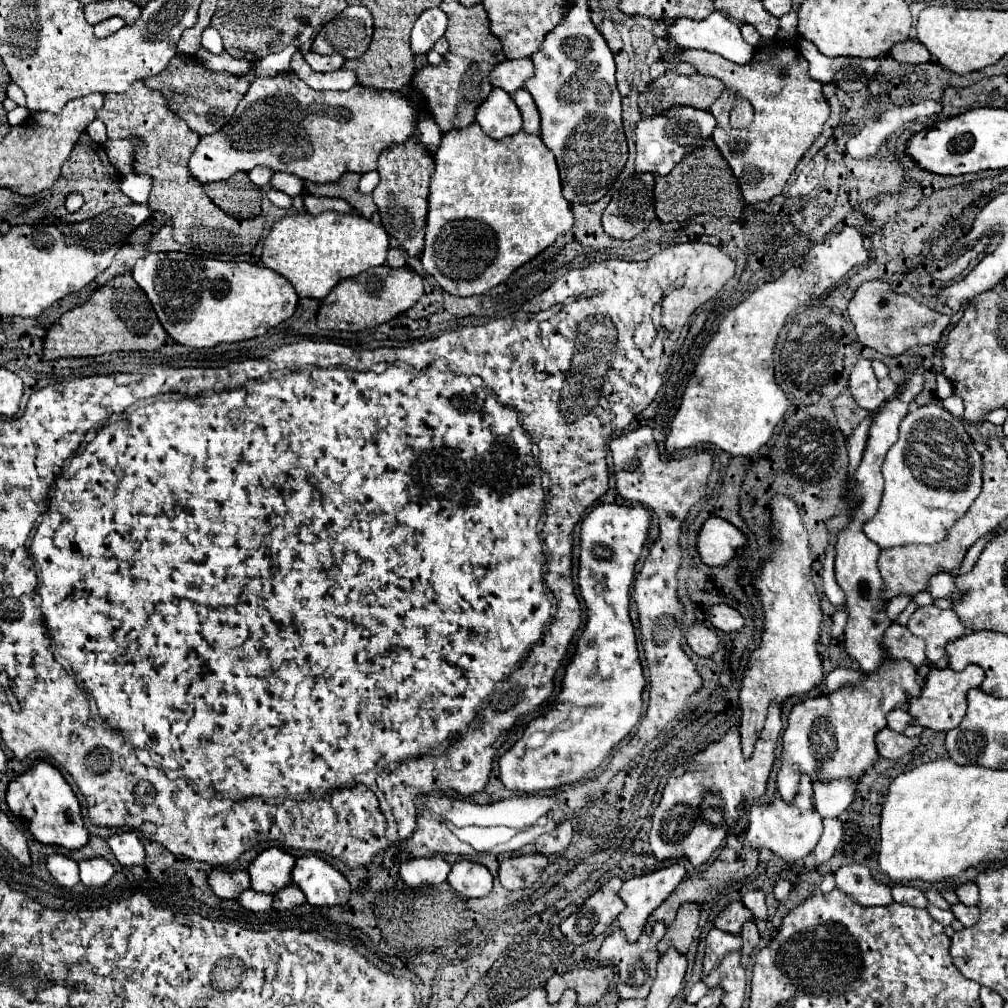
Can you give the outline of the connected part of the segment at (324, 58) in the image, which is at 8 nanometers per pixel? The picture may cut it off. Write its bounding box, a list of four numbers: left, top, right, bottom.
[304,53,344,73]

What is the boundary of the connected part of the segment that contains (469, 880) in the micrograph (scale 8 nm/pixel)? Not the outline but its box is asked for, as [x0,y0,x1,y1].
[448,861,492,897]

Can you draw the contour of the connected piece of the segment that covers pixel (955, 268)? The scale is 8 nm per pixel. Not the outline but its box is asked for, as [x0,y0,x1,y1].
[932,239,990,281]

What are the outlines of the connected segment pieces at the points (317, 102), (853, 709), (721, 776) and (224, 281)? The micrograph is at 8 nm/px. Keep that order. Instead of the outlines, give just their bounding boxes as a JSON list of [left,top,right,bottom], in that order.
[[188,71,442,183],[778,655,920,803],[650,705,780,867],[132,251,298,347]]

